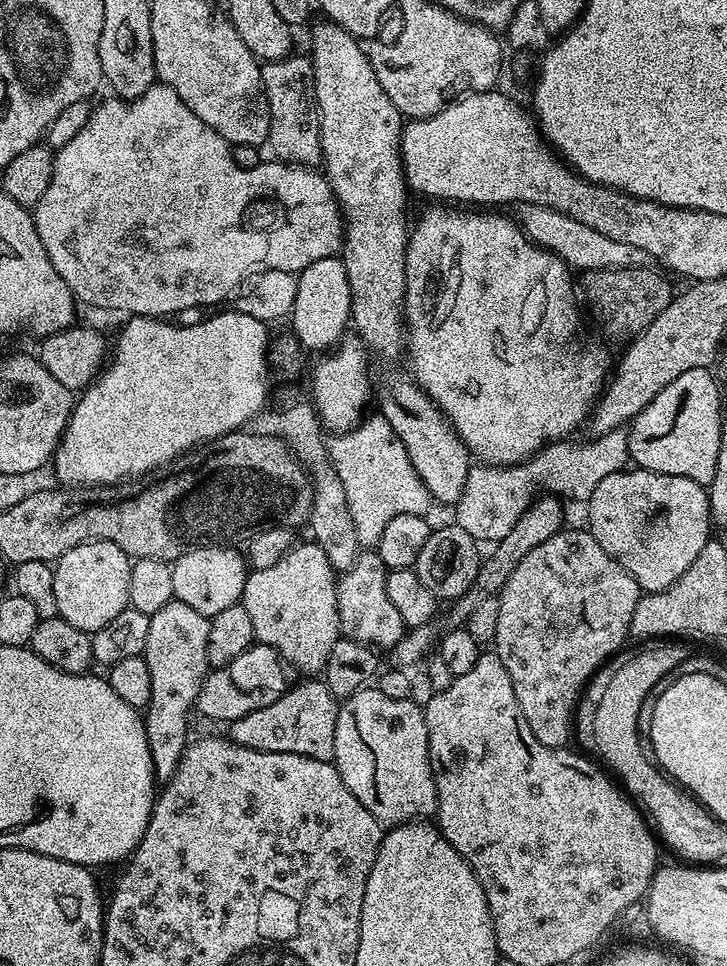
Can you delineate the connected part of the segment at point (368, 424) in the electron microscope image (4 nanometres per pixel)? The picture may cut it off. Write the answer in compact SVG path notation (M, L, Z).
M374 412L372 416L367 415L350 431L327 435L324 444L333 468L344 486L346 502L348 502L352 521L354 521L354 530L362 548L374 548L381 540L382 533L392 518L400 514L414 514L423 517L428 514L427 511L432 506L429 491L426 490L425 483L418 477L418 472L414 470L410 456L406 452L406 446L402 444L402 440L398 438L398 434L394 432L394 428L384 416L378 412Z

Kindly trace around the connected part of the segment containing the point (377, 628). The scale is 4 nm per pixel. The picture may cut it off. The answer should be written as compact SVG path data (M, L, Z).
M364 550L348 569L339 573L336 582L340 631L349 640L357 640L377 650L390 650L404 637L406 631L402 614L386 594L389 569L375 551Z

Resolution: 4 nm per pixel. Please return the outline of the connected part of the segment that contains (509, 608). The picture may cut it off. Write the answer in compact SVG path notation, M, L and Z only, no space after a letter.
M561 530L558 534L554 534L554 538L546 538L546 542L534 546L534 550L530 550L530 554L526 554L526 558L522 558L518 562L518 566L514 566L514 570L506 578L504 588L498 593L500 605L498 606L498 626L494 641L496 656L502 658L502 666L506 666L506 674L510 674L510 682L514 682L514 694L518 698L518 706L522 706L522 714L526 714L526 723L530 725L530 730L534 730L534 738L538 738L538 742L542 742L542 746L551 748L563 748L569 743L568 739L570 741L573 739L574 717L580 697L593 674L625 647L624 639L629 639L630 636L634 608L638 606L642 595L638 582L617 560L610 558L610 554L606 554L606 550L602 550L602 546L598 546L598 542L593 538L591 532L587 530L568 531Z

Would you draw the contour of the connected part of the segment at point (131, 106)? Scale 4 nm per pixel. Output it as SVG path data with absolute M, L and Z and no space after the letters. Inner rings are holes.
M155 82L144 94L140 97L135 97L133 100L111 99L102 101L100 105L97 103L93 107L86 126L82 126L82 130L78 130L78 134L74 134L74 138L70 138L70 142L66 142L66 146L55 149L52 158L54 170L50 174L50 186L46 186L46 194L42 194L42 198L32 212L32 220L36 224L38 238L42 238L42 246L46 246L46 254L50 258L54 270L58 270L62 282L66 282L66 286L70 286L72 295L76 297L81 305L89 304L92 308L105 308L108 312L128 312L124 314L127 314L129 317L151 316L153 318L172 318L175 312L188 312L191 308L204 308L207 304L220 304L223 300L228 299L228 301L231 301L240 291L244 280L255 272L278 270L298 274L306 266L310 266L310 262L318 262L318 258L330 258L337 255L343 249L344 217L340 211L340 203L336 200L336 195L332 193L332 185L329 184L327 175L311 168L301 168L295 164L285 164L283 162L271 162L272 164L262 162L253 168L238 166L238 162L234 162L232 157L233 145L229 144L227 140L223 140L210 126L206 126L206 122L202 122L202 118L198 118L198 114L194 114L194 110L190 110L190 106L186 106L186 102L182 102L182 98L178 98L178 94L169 84Z

